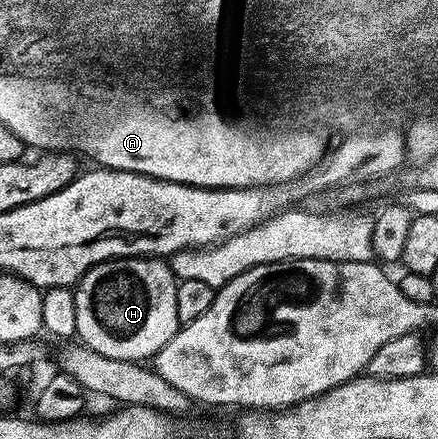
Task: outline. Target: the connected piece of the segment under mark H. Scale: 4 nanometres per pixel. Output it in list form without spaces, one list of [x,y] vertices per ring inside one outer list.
[[[118,257],[115,261],[102,261],[100,265],[95,265],[85,274],[85,276],[74,286],[73,292],[75,302],[77,303],[77,337],[82,344],[88,349],[97,351],[101,355],[109,355],[109,359],[125,359],[126,361],[146,362],[148,359],[154,358],[157,351],[161,351],[161,347],[165,347],[165,343],[169,343],[169,339],[173,339],[173,335],[181,327],[179,316],[177,315],[177,291],[175,290],[177,278],[171,272],[171,266],[166,260],[156,259],[153,257]]]

